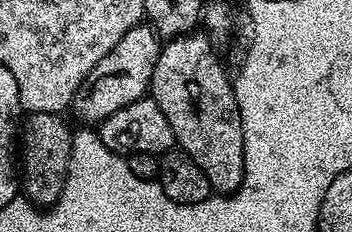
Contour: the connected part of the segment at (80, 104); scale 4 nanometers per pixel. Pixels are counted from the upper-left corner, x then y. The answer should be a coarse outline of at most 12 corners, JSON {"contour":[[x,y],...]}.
{"contour":[[150,25],[129,29],[73,100],[98,125],[151,90],[161,50]]}

